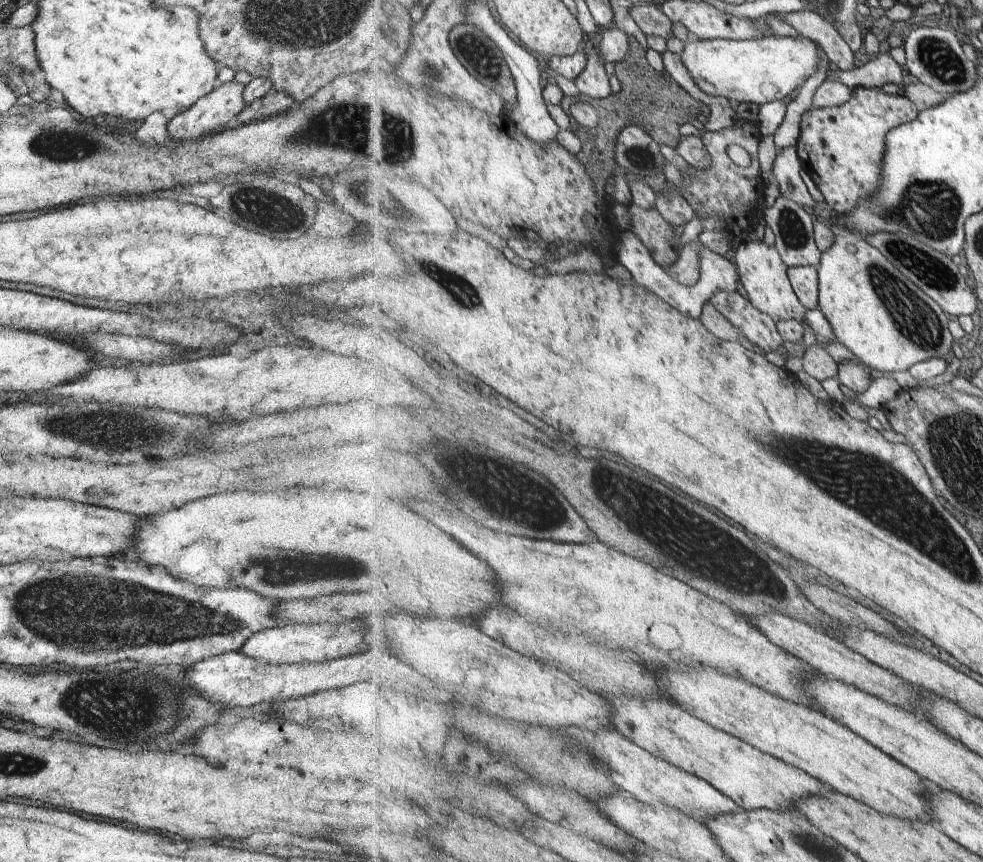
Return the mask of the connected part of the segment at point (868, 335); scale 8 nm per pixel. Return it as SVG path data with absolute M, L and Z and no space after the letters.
M785 147L775 158L772 174L781 194L801 206L810 206L817 214L828 217L833 226L833 244L822 252L817 267L819 304L834 328L837 342L843 344L875 375L905 372L921 361L949 357L953 336L945 309L929 298L901 270L897 270L880 250L863 236L842 225L827 208L817 202L801 178L802 160L797 147Z

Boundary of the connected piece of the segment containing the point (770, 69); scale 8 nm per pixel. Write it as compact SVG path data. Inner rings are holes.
M763 35L750 39L699 39L685 42L680 57L700 90L739 103L770 103L790 100L799 86L817 72L819 46L803 36L797 38Z

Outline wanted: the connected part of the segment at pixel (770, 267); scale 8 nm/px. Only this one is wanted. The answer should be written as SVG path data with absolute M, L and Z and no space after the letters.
M763 239L741 241L737 246L736 267L740 272L740 280L748 298L760 311L771 315L777 321L795 319L803 322L805 320L808 308L799 300L790 281L789 266L775 244L769 246L763 242Z

